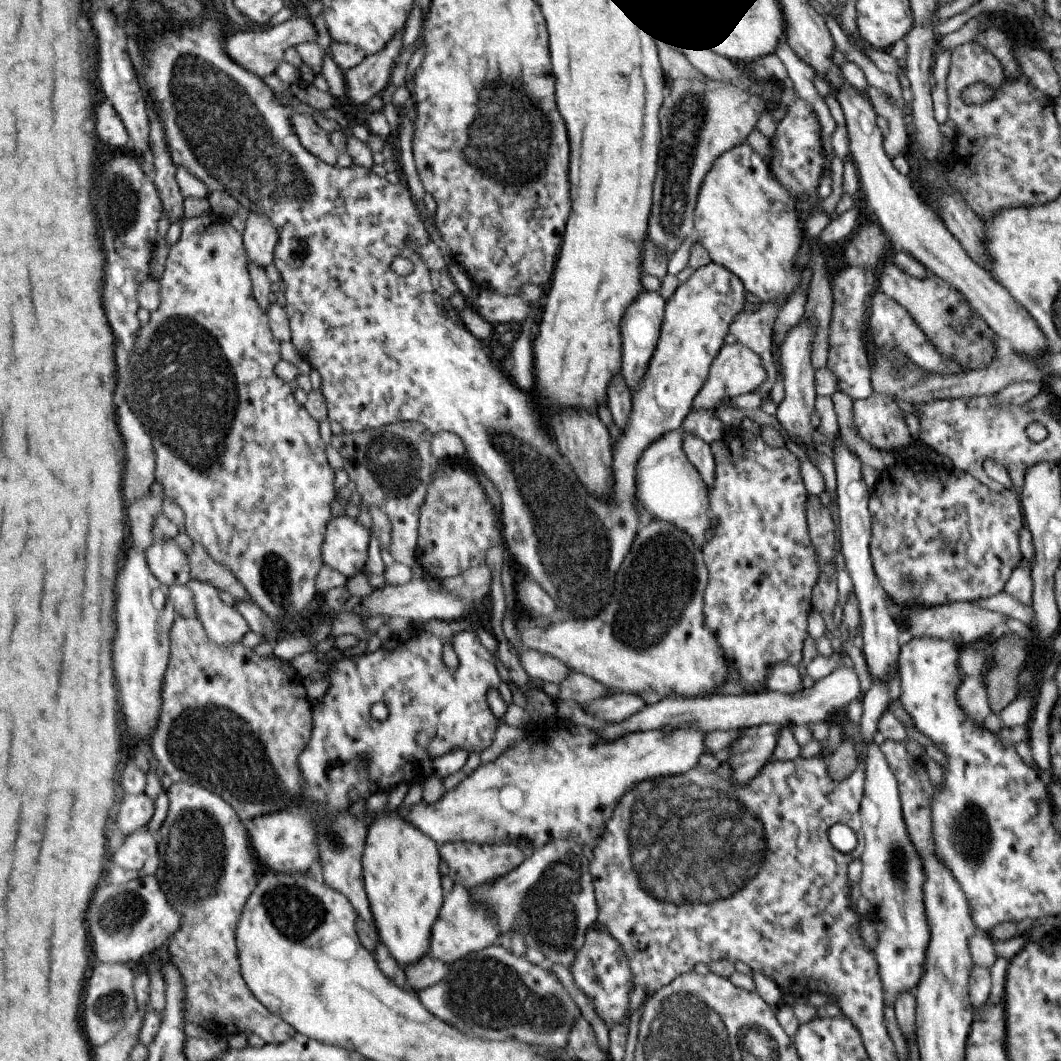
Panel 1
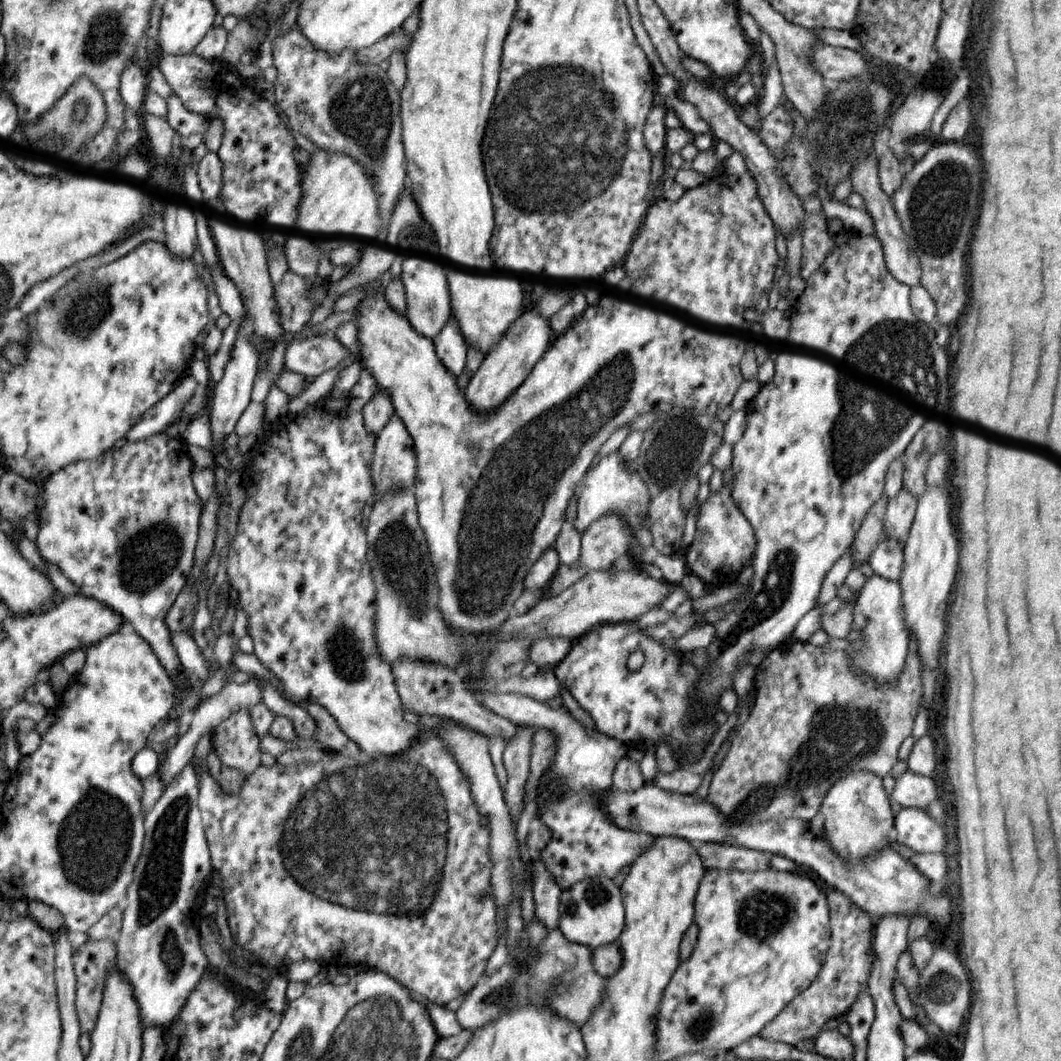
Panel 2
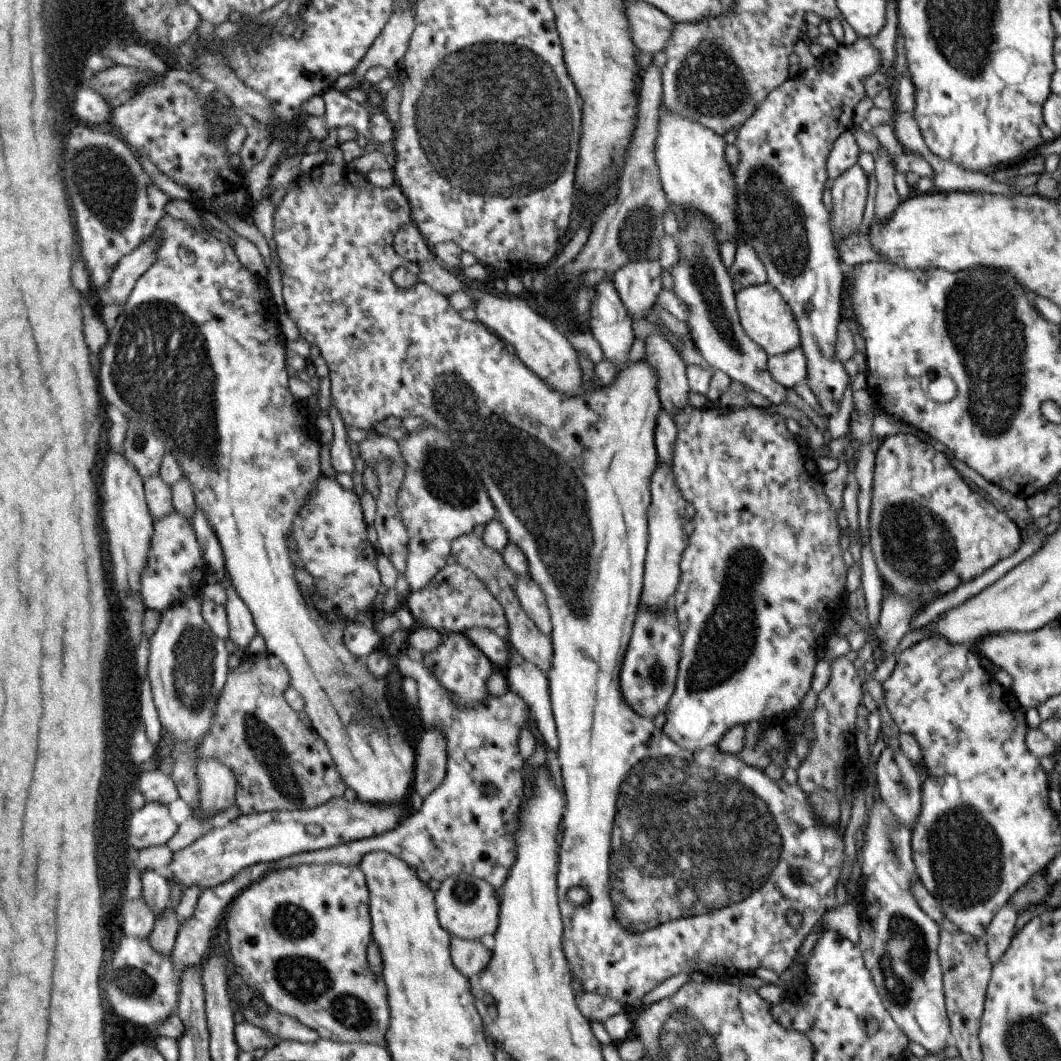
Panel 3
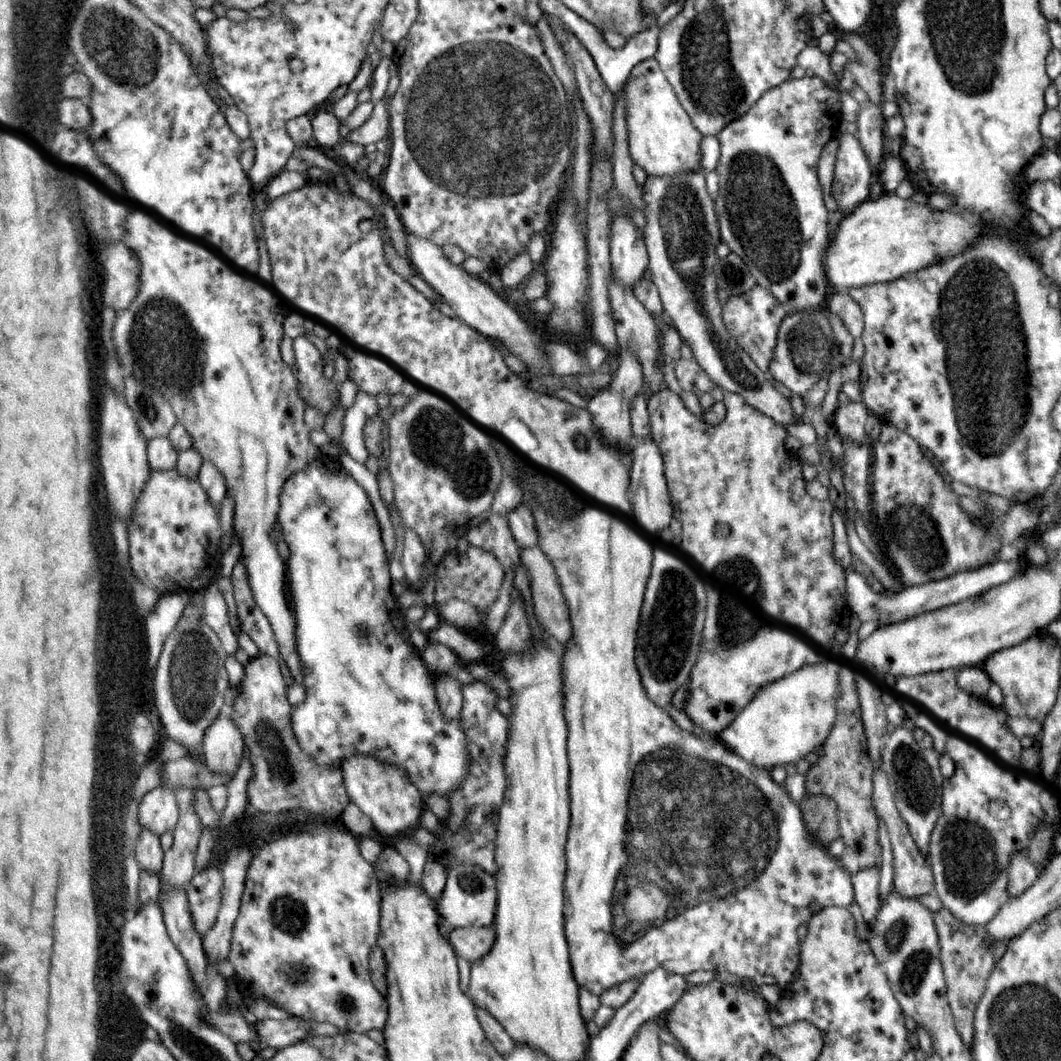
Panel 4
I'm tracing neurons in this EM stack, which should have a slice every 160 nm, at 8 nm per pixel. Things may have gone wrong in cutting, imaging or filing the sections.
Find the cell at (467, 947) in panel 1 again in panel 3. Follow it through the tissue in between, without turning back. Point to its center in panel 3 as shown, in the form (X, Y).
(467, 908)

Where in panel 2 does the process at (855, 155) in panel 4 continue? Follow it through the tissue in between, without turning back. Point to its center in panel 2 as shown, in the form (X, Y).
(242, 253)

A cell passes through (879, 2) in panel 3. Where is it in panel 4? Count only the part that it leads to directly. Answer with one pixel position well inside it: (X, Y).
(847, 7)

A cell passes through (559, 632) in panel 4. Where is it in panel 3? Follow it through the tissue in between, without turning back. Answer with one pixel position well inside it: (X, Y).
(530, 596)

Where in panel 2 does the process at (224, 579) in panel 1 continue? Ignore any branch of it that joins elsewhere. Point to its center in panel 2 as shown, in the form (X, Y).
(867, 535)

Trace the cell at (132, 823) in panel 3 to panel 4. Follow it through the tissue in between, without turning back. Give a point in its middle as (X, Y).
(160, 813)

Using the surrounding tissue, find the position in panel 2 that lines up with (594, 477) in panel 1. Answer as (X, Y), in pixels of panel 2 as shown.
(470, 465)

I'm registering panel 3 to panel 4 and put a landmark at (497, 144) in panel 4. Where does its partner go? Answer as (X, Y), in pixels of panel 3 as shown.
(501, 138)

